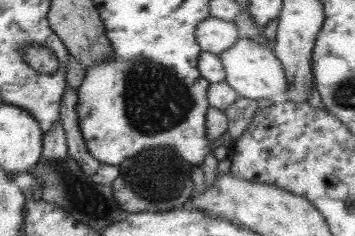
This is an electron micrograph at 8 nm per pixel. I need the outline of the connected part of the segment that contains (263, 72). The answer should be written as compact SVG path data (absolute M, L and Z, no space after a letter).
M241 37L234 45L220 53L220 60L226 72L226 83L234 89L239 98L252 99L258 103L272 100L276 95L286 94L289 91L288 80L282 62L276 58L272 48Z

